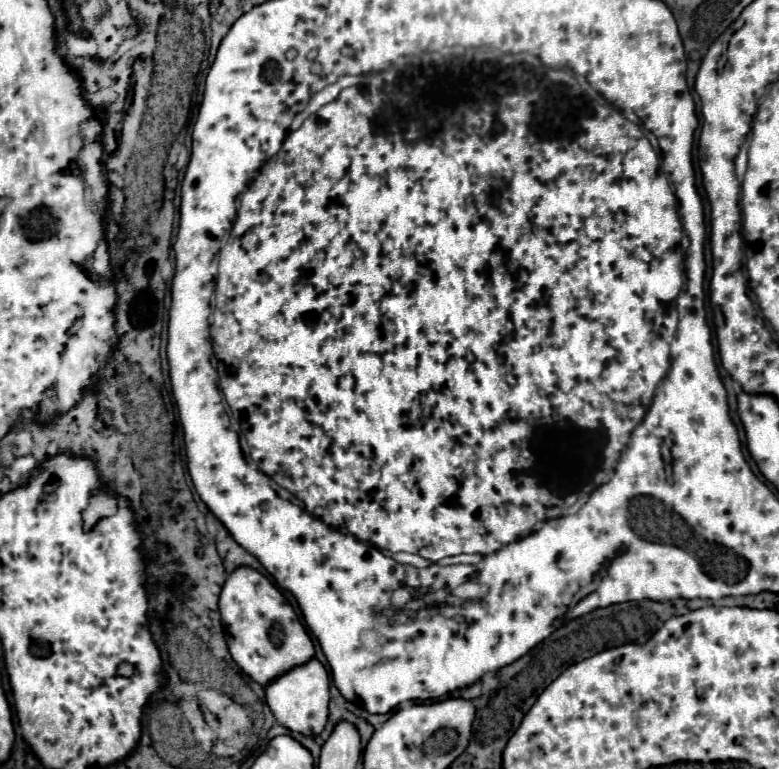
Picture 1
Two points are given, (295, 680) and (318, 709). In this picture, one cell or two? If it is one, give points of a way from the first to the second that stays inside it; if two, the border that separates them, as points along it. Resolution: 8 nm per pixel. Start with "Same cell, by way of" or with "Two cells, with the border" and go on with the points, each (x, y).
Same cell, by way of (310, 698)

